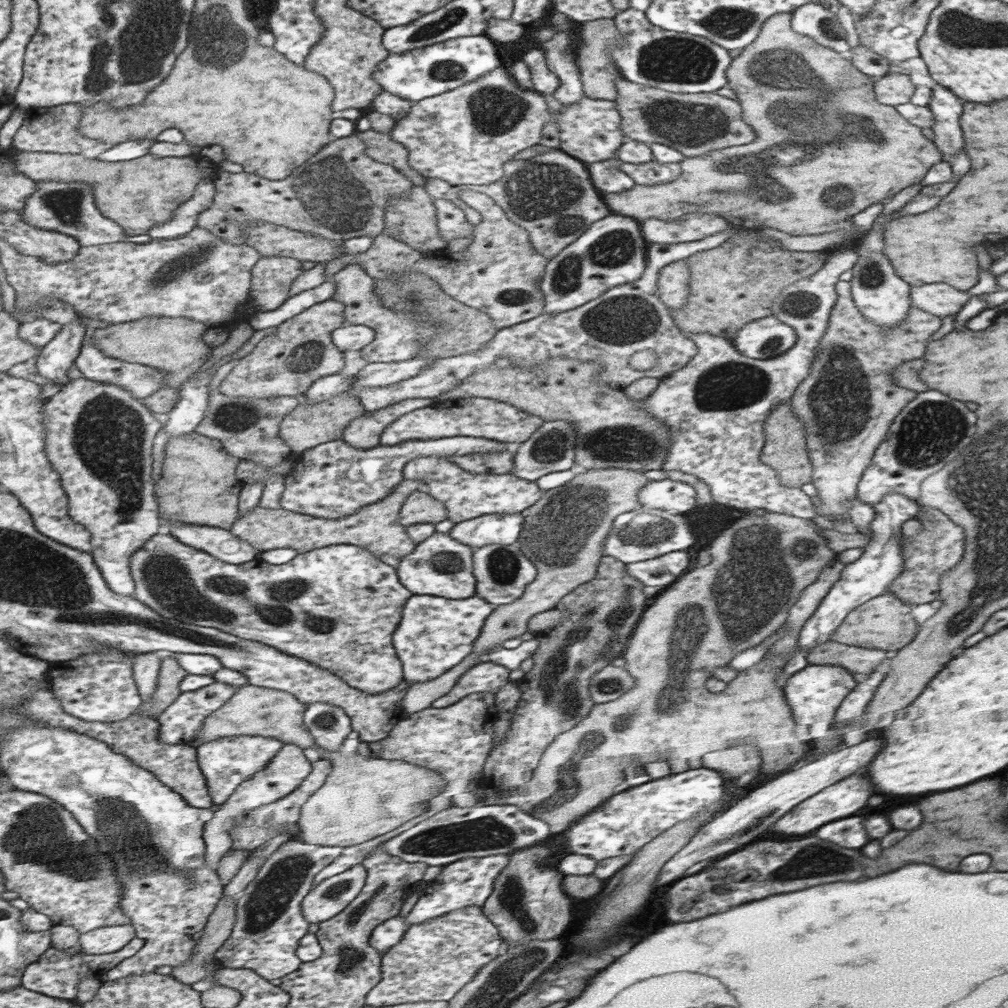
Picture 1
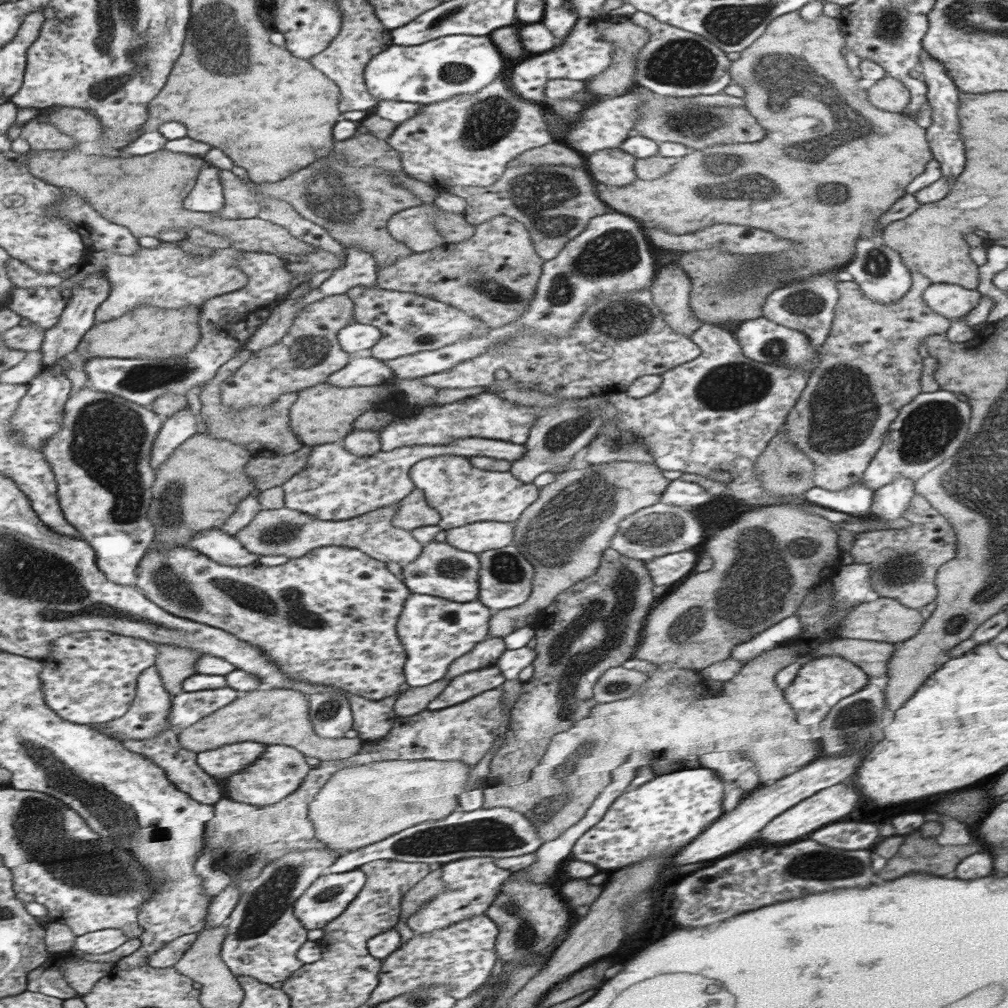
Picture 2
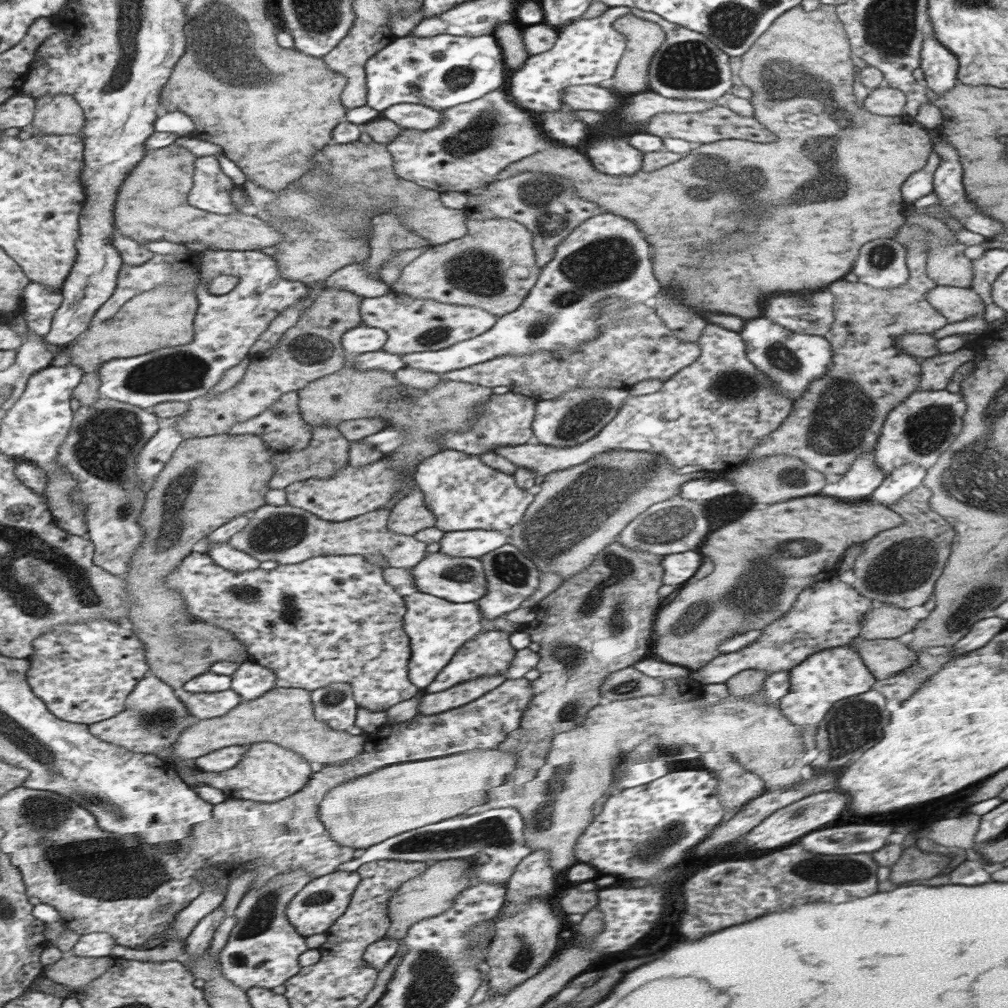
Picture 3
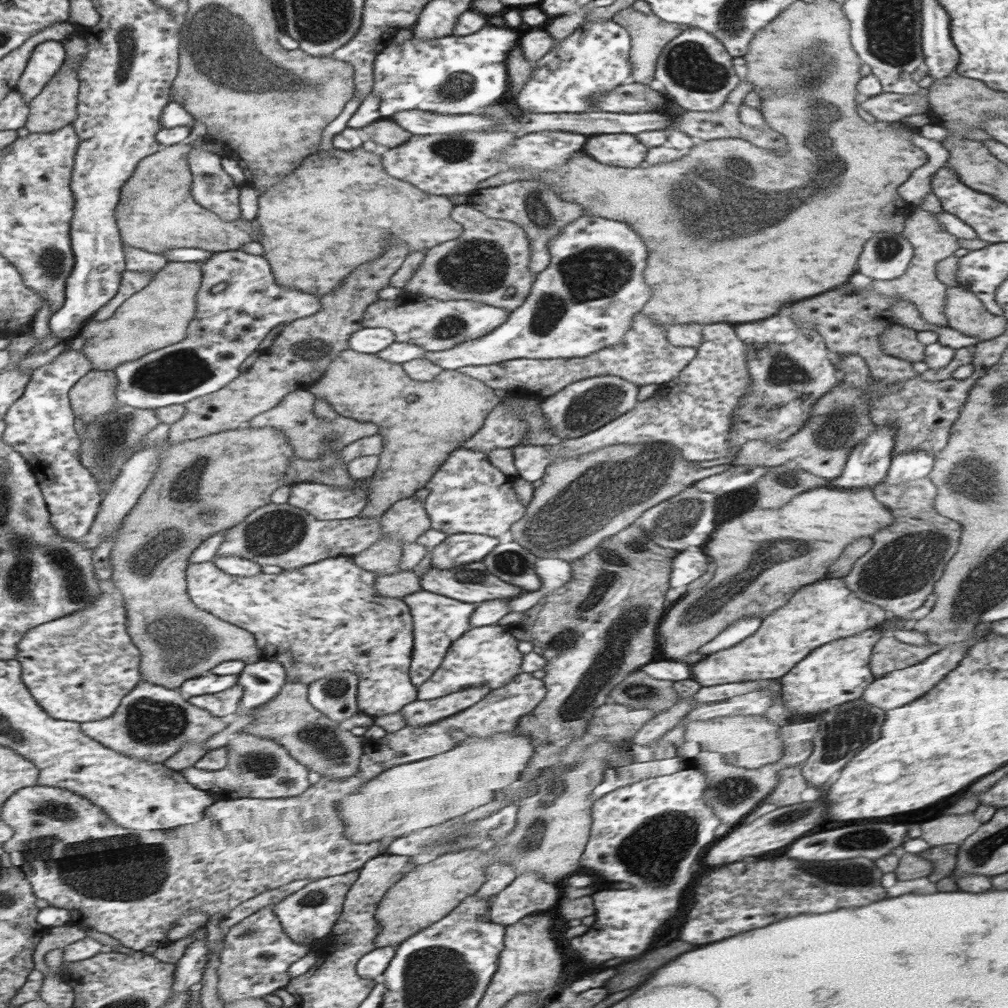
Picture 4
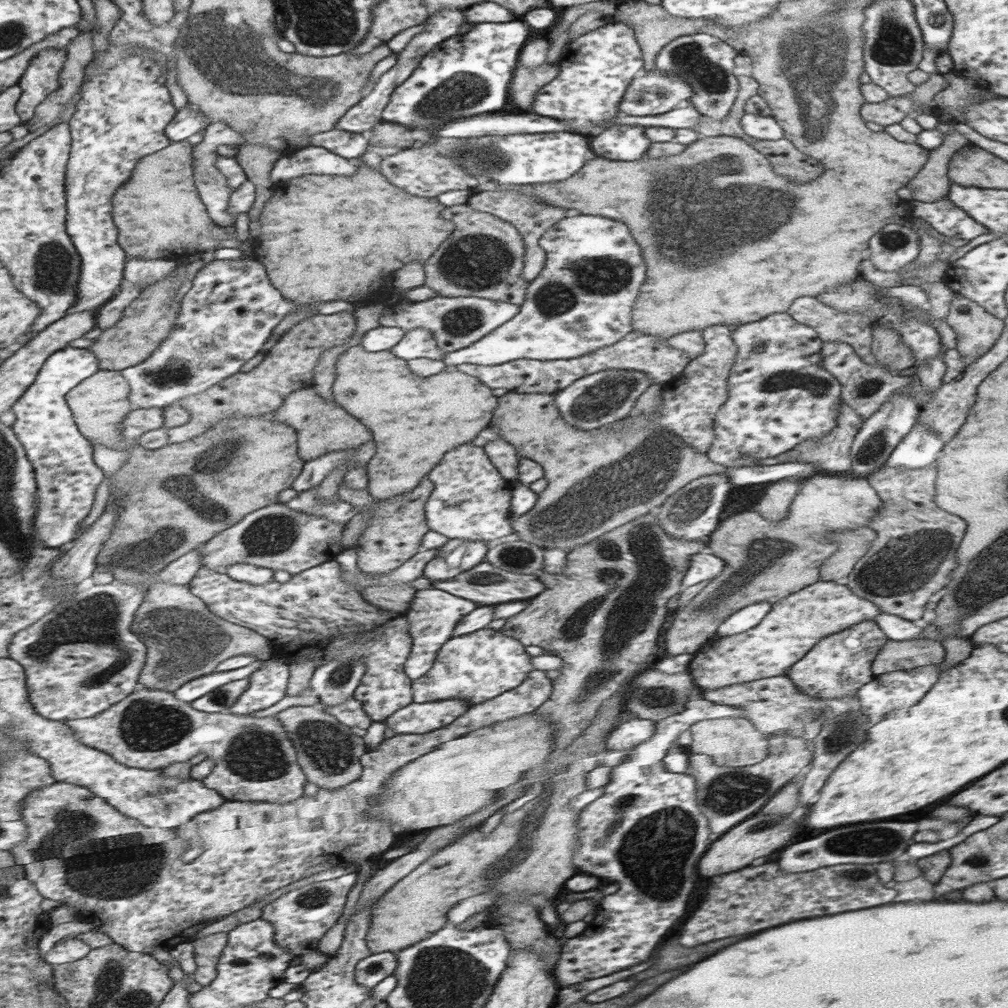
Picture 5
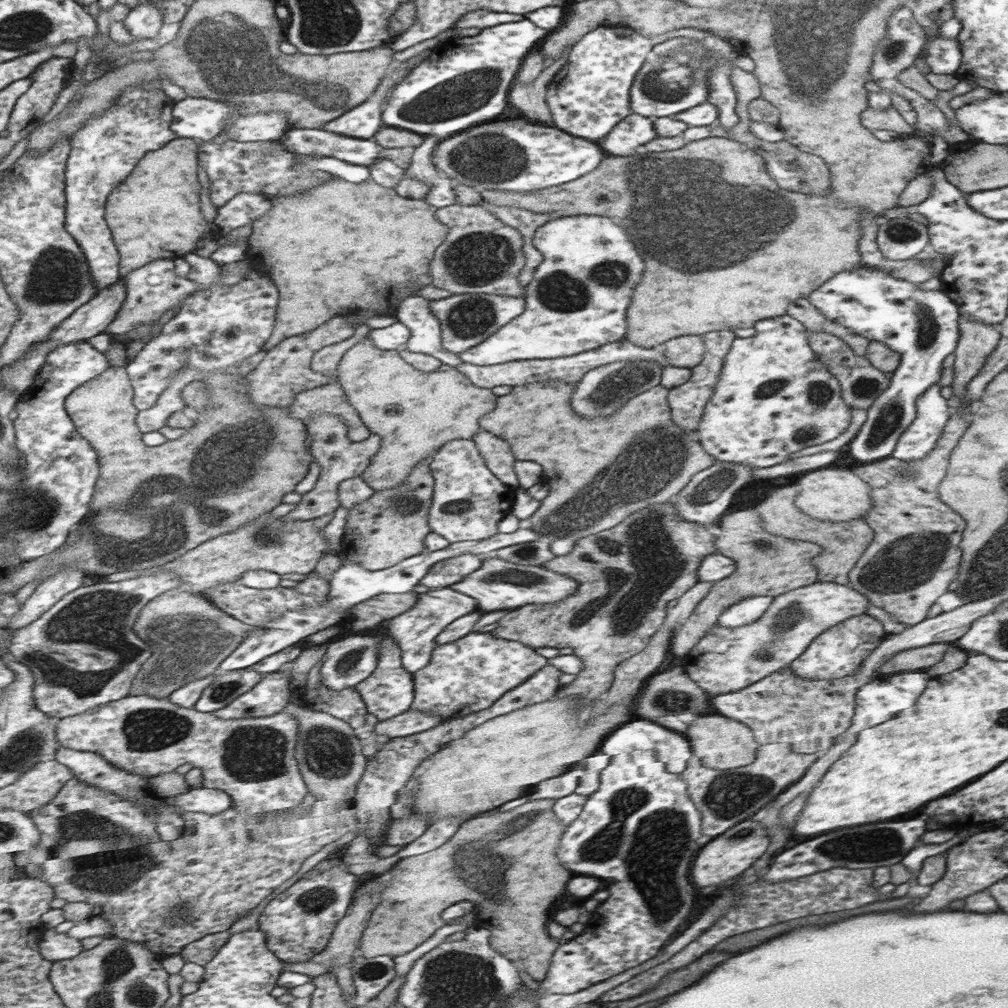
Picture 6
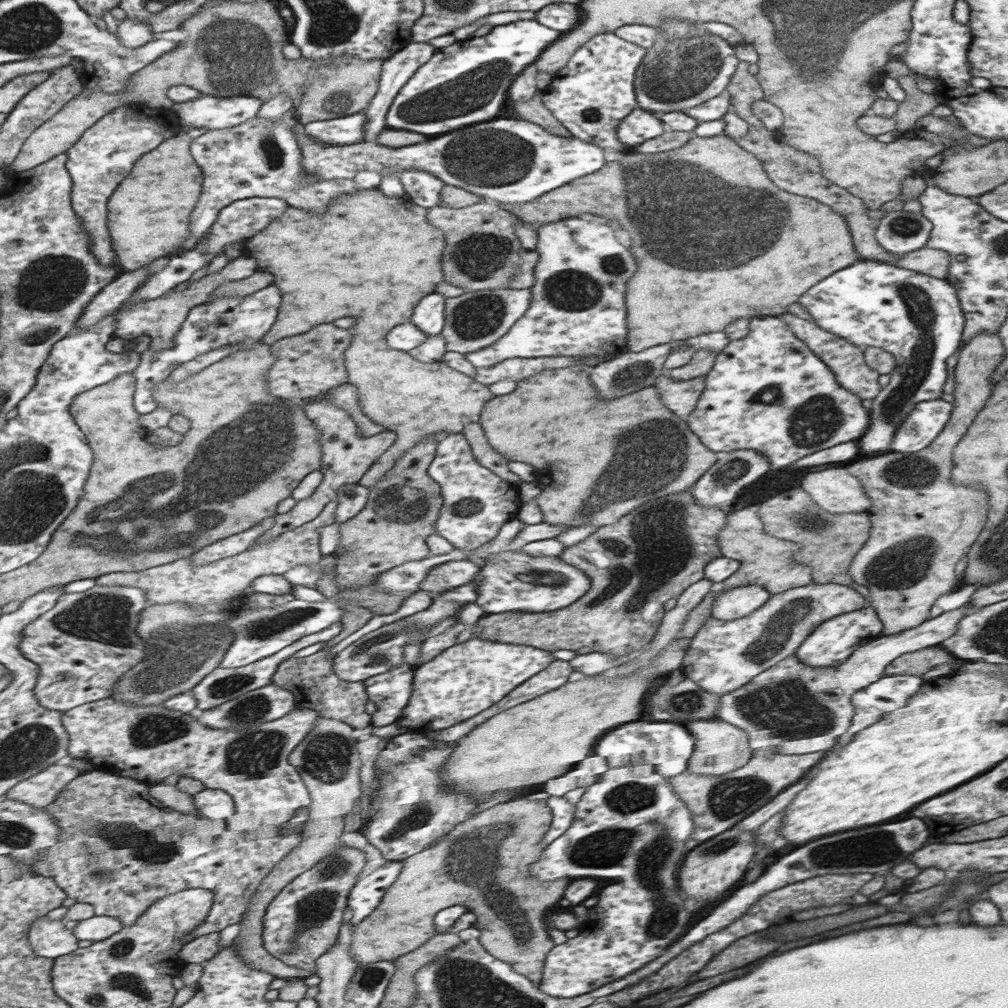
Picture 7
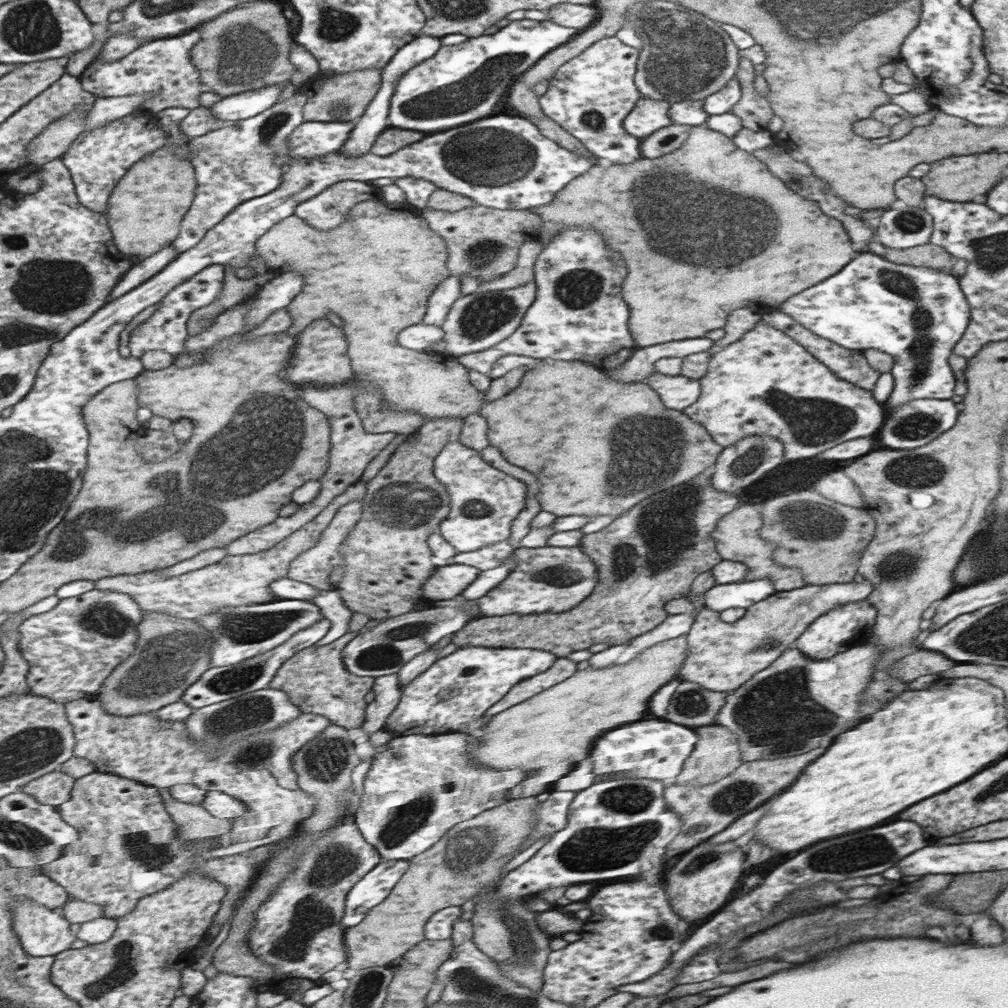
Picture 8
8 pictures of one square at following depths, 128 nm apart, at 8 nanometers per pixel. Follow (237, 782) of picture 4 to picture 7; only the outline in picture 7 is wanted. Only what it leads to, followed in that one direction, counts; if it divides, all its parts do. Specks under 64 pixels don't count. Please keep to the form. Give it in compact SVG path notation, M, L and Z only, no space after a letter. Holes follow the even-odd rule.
M105 698L97 702L83 704L62 714L64 726L68 729L71 741L69 752L74 758L83 758L95 764L98 769L113 774L143 781L149 785L161 783L171 774L193 777L205 784L207 789L221 789L228 792L236 801L236 814L228 821L229 828L245 832L264 824L279 826L291 820L299 808L311 804L304 777L290 760L290 755L300 746L303 739L317 726L320 713L311 709L296 708L283 718L253 723L237 729L217 729L201 723L197 713L185 714L171 710L163 703L158 705L139 705L127 703L123 699Z

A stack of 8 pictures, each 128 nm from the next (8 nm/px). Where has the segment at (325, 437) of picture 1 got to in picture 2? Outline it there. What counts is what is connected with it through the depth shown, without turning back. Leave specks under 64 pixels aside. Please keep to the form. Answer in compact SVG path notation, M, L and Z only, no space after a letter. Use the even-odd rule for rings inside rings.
M329 382L305 389L298 394L298 400L290 411L290 428L294 436L304 445L342 442L352 431L356 418L367 410L383 407L385 395L389 395L386 382L376 386L333 386Z

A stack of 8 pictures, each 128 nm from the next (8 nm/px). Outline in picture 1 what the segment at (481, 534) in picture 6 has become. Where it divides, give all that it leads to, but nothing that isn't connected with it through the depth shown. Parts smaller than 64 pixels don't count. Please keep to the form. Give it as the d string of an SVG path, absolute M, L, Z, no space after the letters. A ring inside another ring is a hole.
M421 456L409 460L404 465L403 476L405 479L423 482L422 489L429 491L438 501L443 502L448 511L447 519L453 524L475 519L481 515L520 513L535 504L543 494L543 491L535 485L535 481L521 480L511 472L503 475L464 472L445 457Z

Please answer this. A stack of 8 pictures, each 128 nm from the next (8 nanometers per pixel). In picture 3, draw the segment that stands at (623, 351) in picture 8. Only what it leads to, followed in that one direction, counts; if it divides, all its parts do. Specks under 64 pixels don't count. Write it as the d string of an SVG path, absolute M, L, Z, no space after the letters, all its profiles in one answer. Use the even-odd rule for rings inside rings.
M601 212L584 220L581 228L571 232L556 247L551 262L541 267L540 278L527 298L515 311L497 317L488 331L441 350L401 355L401 360L407 368L438 376L503 355L576 350L601 334L599 326L591 324L593 310L599 310L600 306L615 298L643 302L645 298L657 294L657 290L659 282L651 272L649 244L641 238L635 224L621 216Z

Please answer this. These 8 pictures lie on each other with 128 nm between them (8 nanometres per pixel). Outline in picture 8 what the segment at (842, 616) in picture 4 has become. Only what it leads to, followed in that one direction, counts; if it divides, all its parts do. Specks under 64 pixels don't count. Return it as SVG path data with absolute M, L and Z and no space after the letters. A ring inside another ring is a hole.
M864 579L860 583L806 584L793 590L774 591L768 598L748 606L736 622L720 621L718 612L702 607L685 634L689 638L689 658L681 667L681 680L695 682L711 692L731 692L771 666L818 616L843 604L866 599L872 590L873 585Z

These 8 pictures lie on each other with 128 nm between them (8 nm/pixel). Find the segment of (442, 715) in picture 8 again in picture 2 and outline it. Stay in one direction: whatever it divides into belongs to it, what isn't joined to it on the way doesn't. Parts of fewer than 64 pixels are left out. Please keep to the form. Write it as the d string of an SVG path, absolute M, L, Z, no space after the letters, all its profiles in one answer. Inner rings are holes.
M501 637L485 638L477 643L467 654L460 656L448 668L445 680L455 679L465 672L477 671L479 668L495 665L501 654L507 650Z

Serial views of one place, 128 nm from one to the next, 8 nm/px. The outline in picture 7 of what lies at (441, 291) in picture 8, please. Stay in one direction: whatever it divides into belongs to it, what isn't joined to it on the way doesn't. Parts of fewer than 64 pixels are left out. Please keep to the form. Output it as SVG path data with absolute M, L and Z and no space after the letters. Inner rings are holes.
M431 293L421 297L412 312L412 318L409 323L416 325L421 332L425 332L427 337L440 334L444 324L443 305L445 305L445 296Z

